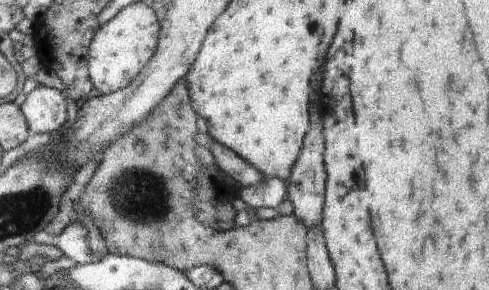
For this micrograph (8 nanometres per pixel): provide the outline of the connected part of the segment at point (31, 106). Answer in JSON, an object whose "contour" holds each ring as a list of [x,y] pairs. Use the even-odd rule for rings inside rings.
{"contour":[[[39,86],[22,107],[33,134],[56,132],[69,120],[67,93],[55,88]]]}

